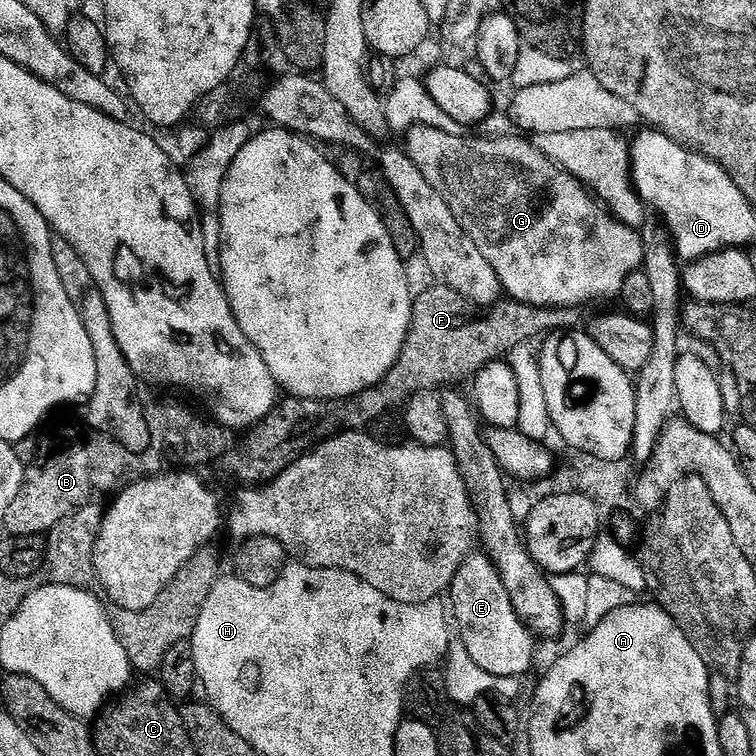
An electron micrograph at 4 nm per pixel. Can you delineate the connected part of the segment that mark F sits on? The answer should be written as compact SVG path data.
M437 283L436 288L428 288L425 292L417 291L412 301L412 317L406 334L406 342L402 346L402 354L398 354L396 364L384 378L374 386L341 400L315 400L314 398L298 398L288 396L281 399L266 418L262 418L253 428L247 429L246 434L236 445L229 447L222 457L224 468L239 483L244 486L255 486L273 480L289 468L300 456L326 442L330 437L343 432L362 432L371 429L377 422L383 421L387 412L403 409L410 398L419 392L444 390L456 386L459 380L471 381L477 372L481 372L487 364L503 361L509 354L528 346L531 340L539 341L549 334L561 330L572 330L579 322L580 316L575 307L569 308L539 308L533 304L519 304L511 298L485 306L475 304L462 294L450 290L445 284Z

